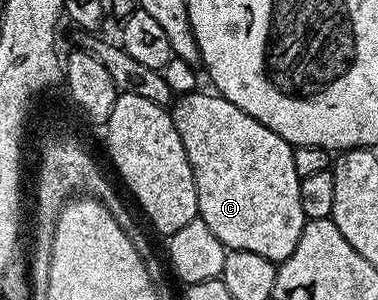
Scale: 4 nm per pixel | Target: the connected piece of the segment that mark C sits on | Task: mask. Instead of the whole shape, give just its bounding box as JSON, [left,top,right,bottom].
[170,90,306,262]

